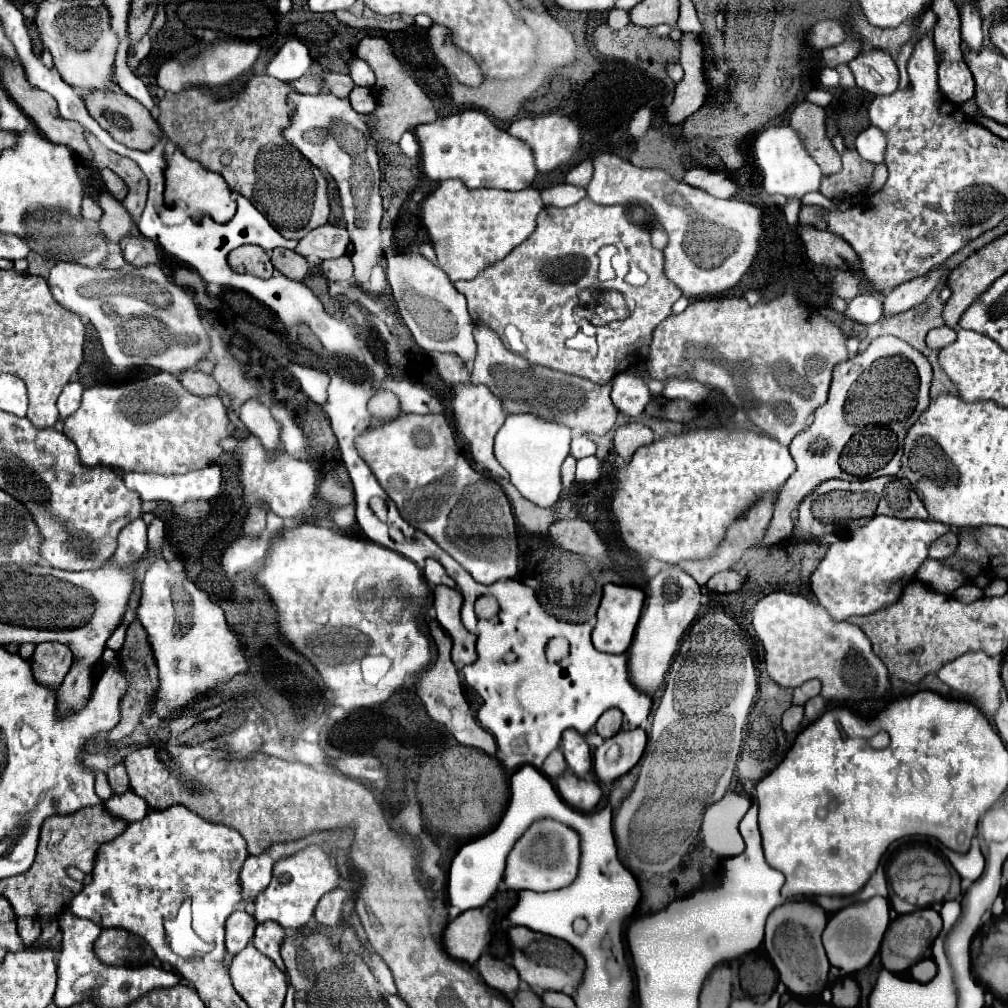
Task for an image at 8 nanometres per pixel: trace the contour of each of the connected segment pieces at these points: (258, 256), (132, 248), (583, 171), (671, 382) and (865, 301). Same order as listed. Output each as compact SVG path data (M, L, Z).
M239 246L229 254L229 266L235 272L253 274L259 278L271 278L275 272L269 254L261 246Z
M125 236L121 242L121 250L125 260L129 260L133 266L147 266L147 264L157 264L161 260L161 250L157 244L149 238L135 238L135 236Z
M583 160L583 162L579 162L577 166L573 166L569 170L569 174L567 174L565 180L569 184L575 184L575 186L583 186L585 188L589 184L591 176L593 176L593 164L591 164L591 160Z
M669 378L665 382L665 398L671 400L687 400L687 402L701 402L707 398L709 388L697 380L681 380L681 378Z
M859 294L857 298L853 298L845 310L845 316L859 322L859 324L875 324L877 320L883 318L881 312L881 298L871 296L871 294Z

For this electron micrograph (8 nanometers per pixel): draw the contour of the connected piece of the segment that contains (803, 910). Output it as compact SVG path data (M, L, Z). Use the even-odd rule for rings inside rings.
M793 902L775 908L767 918L765 950L779 972L779 980L795 996L819 996L829 984L829 960L825 956L821 934L827 926L827 914L811 902Z

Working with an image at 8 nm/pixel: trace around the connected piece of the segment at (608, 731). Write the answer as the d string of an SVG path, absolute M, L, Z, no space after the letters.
M611 708L599 718L595 730L603 740L607 740L607 738L613 738L621 730L621 724L623 724L623 714L617 708Z

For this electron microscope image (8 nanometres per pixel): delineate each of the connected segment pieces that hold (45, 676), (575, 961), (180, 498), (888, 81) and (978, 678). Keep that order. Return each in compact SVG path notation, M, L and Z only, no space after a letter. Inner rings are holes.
M61 642L37 644L35 654L31 658L35 680L53 688L57 688L63 682L71 664L73 664L73 654Z
M521 926L511 928L509 938L513 944L513 966L517 968L523 982L527 982L531 988L541 992L547 992L547 990L565 992L565 994L577 992L577 986L583 980L585 960L581 954L577 954L577 950L571 944ZM577 966L579 966L579 978L577 978Z
M211 464L189 474L173 476L127 472L123 474L123 480L131 490L141 494L141 500L165 500L179 508L193 498L215 498L221 488L221 468Z
M873 48L859 54L855 60L849 62L849 68L853 70L857 86L875 96L891 94L899 86L897 64L889 54L881 50Z
M967 652L963 656L959 656L957 660L945 664L937 672L937 676L939 676L941 682L945 682L949 688L959 692L961 696L977 702L979 710L989 720L993 720L993 714L1001 706L1001 690L1003 690L1003 682L1001 682L1001 656L989 656L987 652Z

